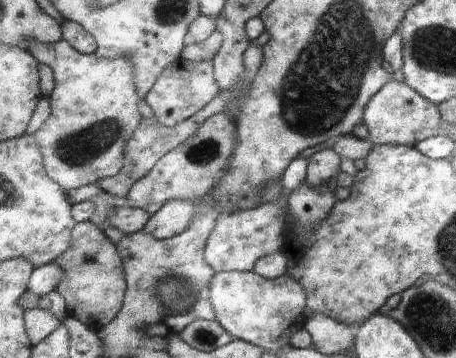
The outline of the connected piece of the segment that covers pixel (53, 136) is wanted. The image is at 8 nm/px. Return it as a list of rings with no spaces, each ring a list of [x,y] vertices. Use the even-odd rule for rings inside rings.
[[[64,37],[49,46],[35,44],[30,53],[40,65],[47,65],[53,71],[55,81],[49,95],[52,113],[41,129],[34,132],[50,179],[61,183],[63,188],[78,189],[116,175],[123,166],[127,141],[141,120],[138,104],[142,102],[142,97],[136,90],[135,65],[131,59],[122,56],[109,60],[95,54],[83,54],[76,51]]]

